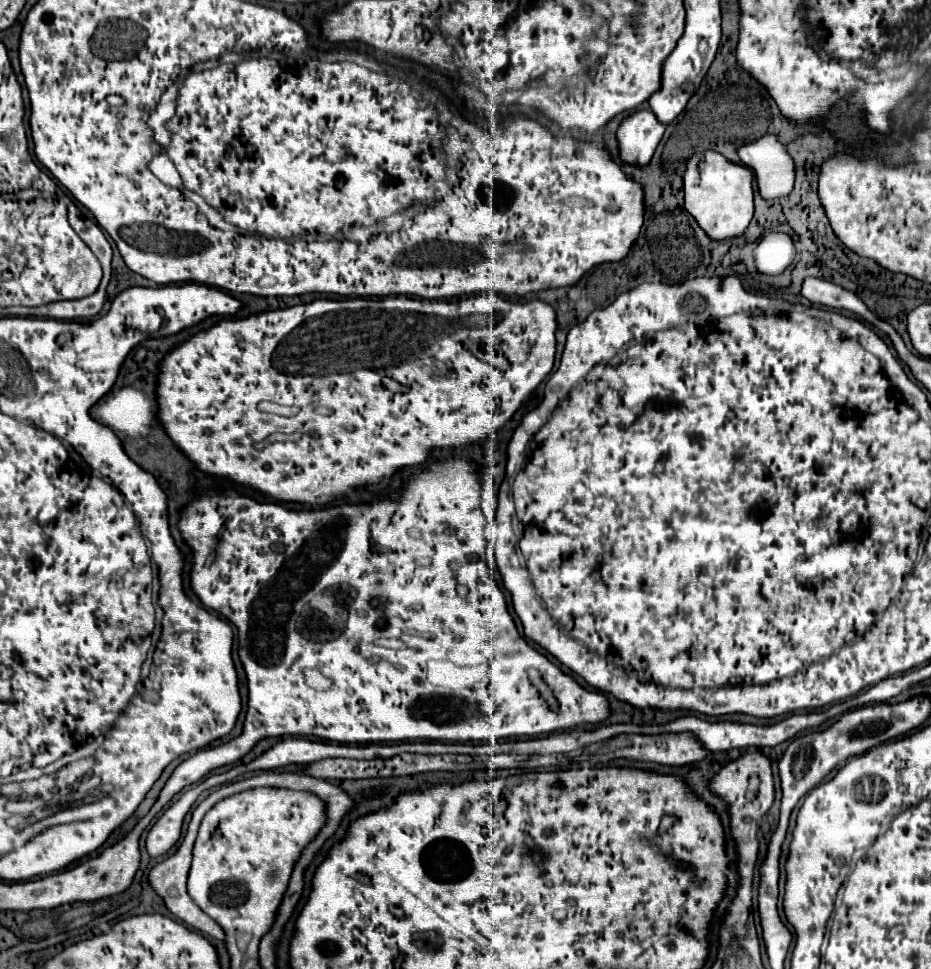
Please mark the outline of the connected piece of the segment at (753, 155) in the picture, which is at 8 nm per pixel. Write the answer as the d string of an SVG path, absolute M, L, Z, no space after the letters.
M764 135L738 149L746 167L754 171L758 191L764 199L778 199L794 187L794 163L774 135Z

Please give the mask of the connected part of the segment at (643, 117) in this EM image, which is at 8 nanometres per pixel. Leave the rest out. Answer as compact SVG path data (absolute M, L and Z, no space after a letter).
M650 109L632 111L616 131L622 161L644 167L650 161L662 135L664 125L656 121L656 115Z

